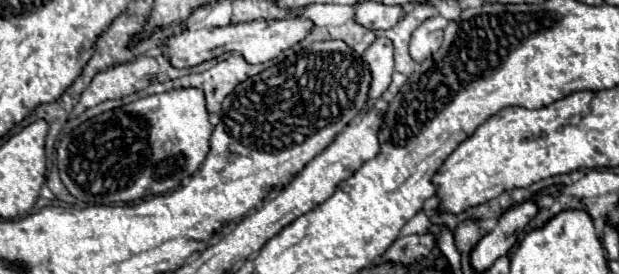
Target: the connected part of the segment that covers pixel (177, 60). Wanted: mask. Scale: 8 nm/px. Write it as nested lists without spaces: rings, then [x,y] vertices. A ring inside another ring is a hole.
[[[280,19],[280,21],[250,21],[250,23],[238,23],[238,25],[226,25],[226,27],[212,27],[212,29],[198,29],[198,31],[182,31],[180,35],[174,35],[166,39],[164,53],[170,55],[170,63],[174,67],[192,67],[202,61],[208,61],[212,57],[218,57],[226,51],[240,51],[246,61],[250,63],[266,63],[278,57],[282,51],[292,47],[294,43],[308,37],[314,29],[314,23],[310,19]]]

